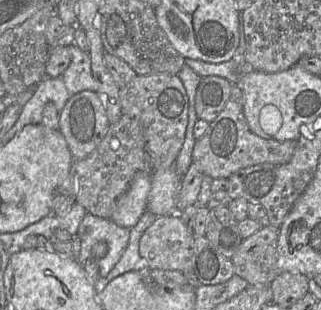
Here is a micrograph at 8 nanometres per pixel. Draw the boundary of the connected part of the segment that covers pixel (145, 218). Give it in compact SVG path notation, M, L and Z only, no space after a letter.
M148 211L142 215L138 223L130 229L129 243L124 254L109 272L106 279L98 279L98 285L104 287L112 279L129 271L150 270L146 260L139 253L139 242L143 233L157 218L158 216Z

